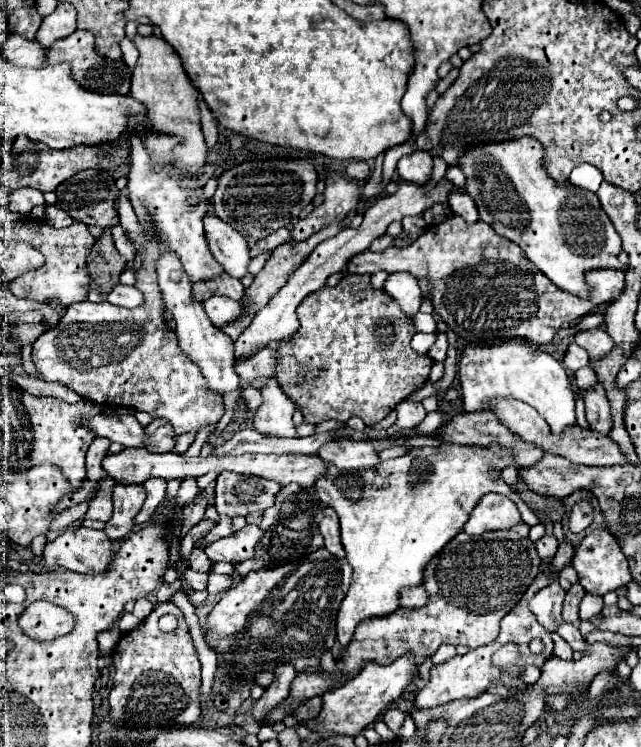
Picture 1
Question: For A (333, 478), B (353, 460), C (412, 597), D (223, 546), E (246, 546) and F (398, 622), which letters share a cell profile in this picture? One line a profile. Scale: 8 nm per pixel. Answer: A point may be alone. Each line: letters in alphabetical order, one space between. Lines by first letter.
A
B
C
D E
F

